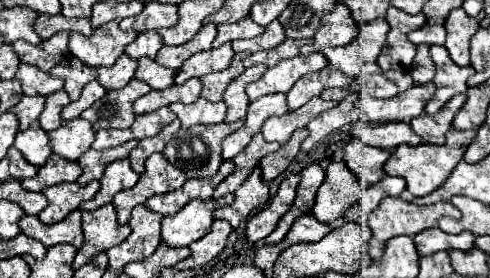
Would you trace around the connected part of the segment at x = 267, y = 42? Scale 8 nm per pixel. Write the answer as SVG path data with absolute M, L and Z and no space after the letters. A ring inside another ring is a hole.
M274 20L264 28L264 32L260 36L256 36L252 40L234 40L232 48L234 48L234 52L258 52L258 50L276 48L284 40L286 40L284 28L278 20Z

